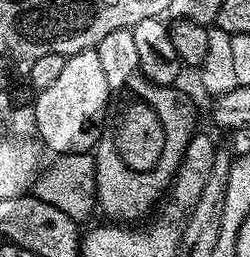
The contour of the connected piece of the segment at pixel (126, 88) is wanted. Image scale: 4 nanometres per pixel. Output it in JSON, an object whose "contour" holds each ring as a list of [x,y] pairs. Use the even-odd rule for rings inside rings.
{"contour":[[[119,30],[118,32],[110,32],[110,36],[106,36],[106,40],[102,40],[100,45],[96,47],[98,52],[98,60],[102,60],[102,69],[106,72],[106,84],[110,84],[110,113],[108,121],[104,127],[104,135],[100,138],[100,145],[94,151],[94,198],[100,206],[108,214],[113,214],[115,221],[120,224],[136,224],[141,220],[147,219],[148,213],[152,210],[152,205],[159,200],[160,197],[165,197],[166,191],[171,187],[173,178],[176,177],[176,170],[180,166],[180,161],[184,155],[185,148],[188,147],[188,141],[192,138],[196,122],[196,114],[192,111],[192,102],[184,94],[179,94],[179,89],[171,86],[155,86],[148,78],[145,78],[143,72],[140,71],[138,64],[138,51],[134,48],[134,36],[131,30]]]}

